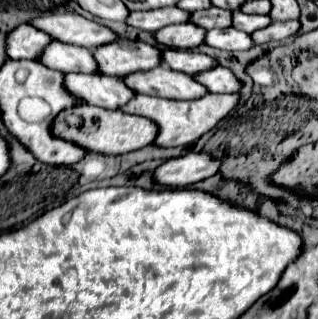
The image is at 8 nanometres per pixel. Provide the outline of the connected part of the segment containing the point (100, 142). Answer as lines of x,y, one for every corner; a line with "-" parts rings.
81,105
77,109
71,109
75,115
79,115
83,119
81,127
71,127
65,117
67,113
61,113
55,117
53,123
53,133
65,141
73,141
81,147
85,147
87,151
97,151
103,155
123,155
129,151
137,151
143,149
147,145
155,143
155,137
159,133
157,123
147,119
147,117
139,117
139,115
129,115
123,111
109,111
109,109
101,109
95,105

